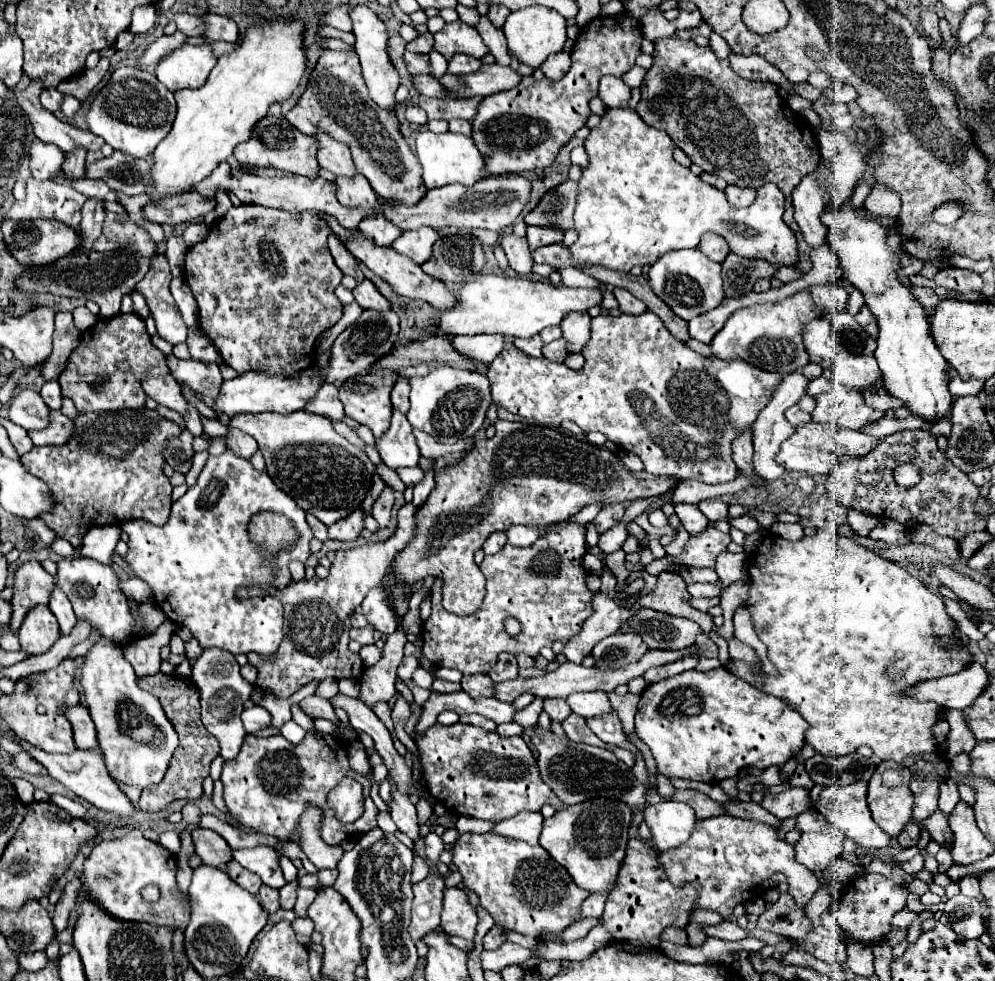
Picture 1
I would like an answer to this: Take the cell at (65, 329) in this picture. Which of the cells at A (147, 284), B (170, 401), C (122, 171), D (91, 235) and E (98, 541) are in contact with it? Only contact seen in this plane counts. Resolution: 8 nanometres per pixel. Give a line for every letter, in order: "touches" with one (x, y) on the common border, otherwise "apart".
A: apart
B: apart
C: apart
D: apart
E: apart

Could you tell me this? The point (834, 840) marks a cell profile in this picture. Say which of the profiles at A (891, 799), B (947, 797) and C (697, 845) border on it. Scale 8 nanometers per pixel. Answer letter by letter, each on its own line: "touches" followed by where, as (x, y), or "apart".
A: apart
B: apart
C: touches (801, 864)

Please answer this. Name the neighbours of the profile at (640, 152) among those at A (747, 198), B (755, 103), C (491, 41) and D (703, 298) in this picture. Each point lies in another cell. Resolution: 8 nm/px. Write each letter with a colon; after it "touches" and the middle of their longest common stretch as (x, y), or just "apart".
A: touches (739, 207)
B: touches (784, 203)
C: apart
D: touches (672, 249)

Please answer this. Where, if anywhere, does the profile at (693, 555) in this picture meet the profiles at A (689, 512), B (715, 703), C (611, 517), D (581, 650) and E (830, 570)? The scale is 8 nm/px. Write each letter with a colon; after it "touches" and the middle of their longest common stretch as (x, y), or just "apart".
A: touches (699, 533)
B: apart
C: apart
D: apart
E: apart

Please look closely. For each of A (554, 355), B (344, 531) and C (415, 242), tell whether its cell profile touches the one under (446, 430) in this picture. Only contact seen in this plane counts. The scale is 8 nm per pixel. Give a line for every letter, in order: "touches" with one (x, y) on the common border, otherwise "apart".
A: apart
B: apart
C: apart

